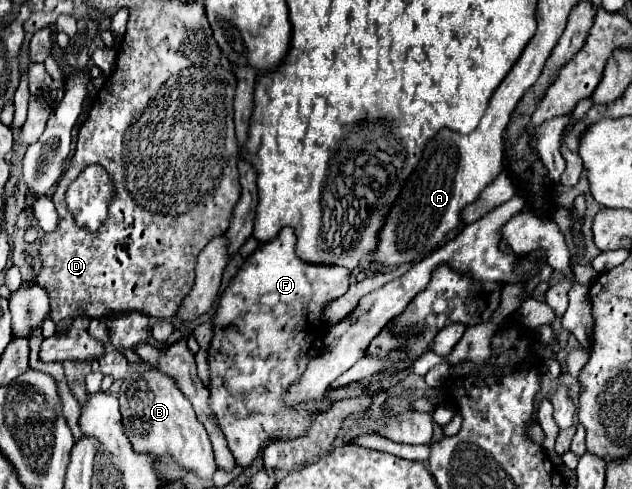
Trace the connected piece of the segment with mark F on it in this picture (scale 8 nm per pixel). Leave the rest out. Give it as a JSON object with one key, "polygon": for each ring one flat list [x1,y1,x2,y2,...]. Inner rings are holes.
{"polygon":[[284,228,272,242,258,246,258,250,244,262,232,284,224,290,218,310,214,314,214,338,210,344,210,406,216,412,218,424,224,430,228,438,228,446,232,456,238,464,250,466,260,448,266,446,272,438,288,440,302,436,316,414,326,412,330,408,326,398,318,398,316,402,302,404,298,408,284,408,282,400,286,396,286,388,300,378,306,364,316,358,320,346,322,346,322,332,324,328,316,328,316,324,322,324,322,308,346,294,348,282,350,282,350,270,338,268,338,266,314,266,302,262,296,252,296,236,292,228],[310,332,318,332,318,336,312,334,310,344,306,344,306,338]]}

